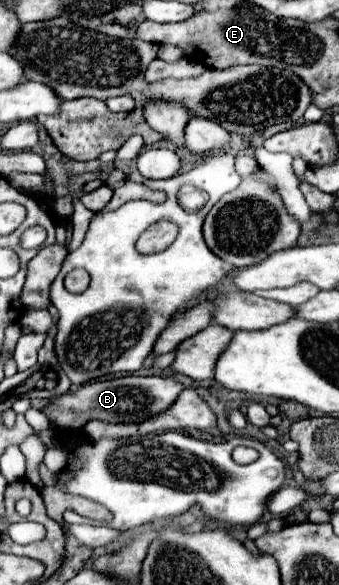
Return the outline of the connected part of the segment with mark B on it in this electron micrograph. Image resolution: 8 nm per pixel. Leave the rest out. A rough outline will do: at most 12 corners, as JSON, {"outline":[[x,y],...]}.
{"outline":[[162,376],[96,378],[44,408],[54,428],[140,422],[184,390]]}

